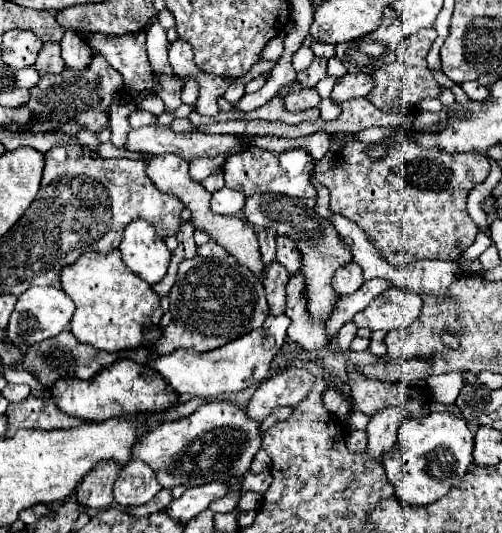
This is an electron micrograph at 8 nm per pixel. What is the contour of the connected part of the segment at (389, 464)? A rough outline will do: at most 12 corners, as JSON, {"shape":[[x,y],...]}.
{"shape":[[454,412],[404,420],[382,456],[394,496],[424,506],[472,464]]}

